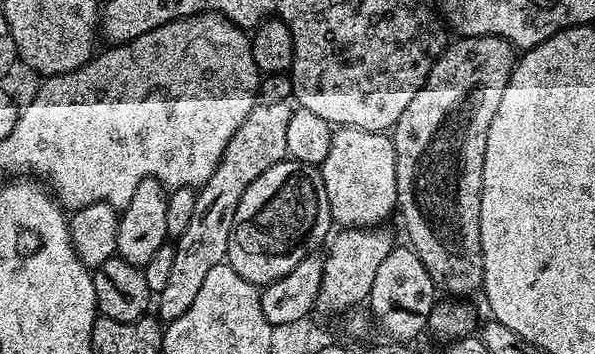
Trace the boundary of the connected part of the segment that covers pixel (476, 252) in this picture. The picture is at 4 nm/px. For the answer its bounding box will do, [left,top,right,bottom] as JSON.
[393,36,517,296]

